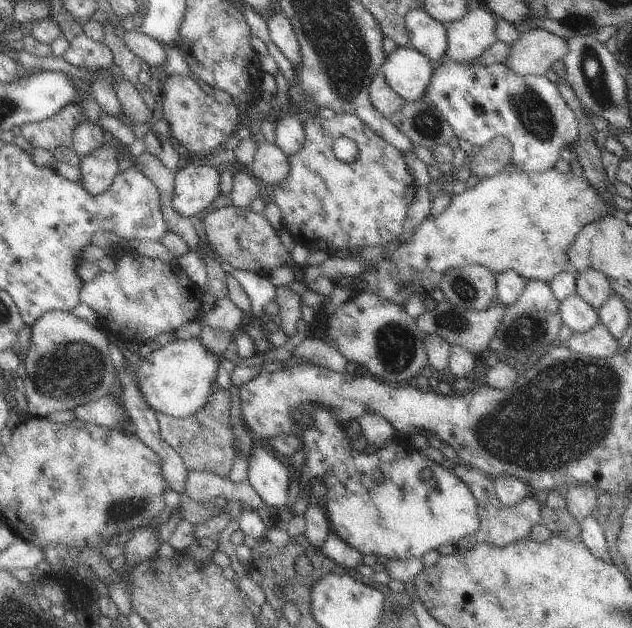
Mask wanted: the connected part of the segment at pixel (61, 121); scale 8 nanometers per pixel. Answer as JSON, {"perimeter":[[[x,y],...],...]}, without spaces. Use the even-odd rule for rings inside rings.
{"perimeter":[[[79,101],[63,108],[58,114],[37,123],[24,123],[21,135],[32,144],[33,148],[72,147],[73,132],[78,123],[88,120],[81,112]]]}

